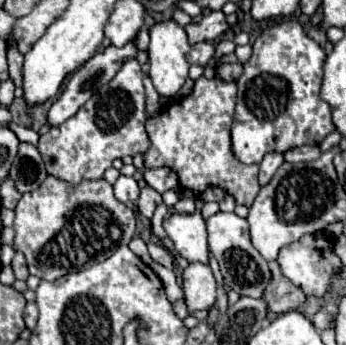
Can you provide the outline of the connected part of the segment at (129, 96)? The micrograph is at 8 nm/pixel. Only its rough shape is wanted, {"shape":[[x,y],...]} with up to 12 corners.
{"shape":[[128,59],[74,117],[40,135],[70,185],[144,153],[146,97]]}

